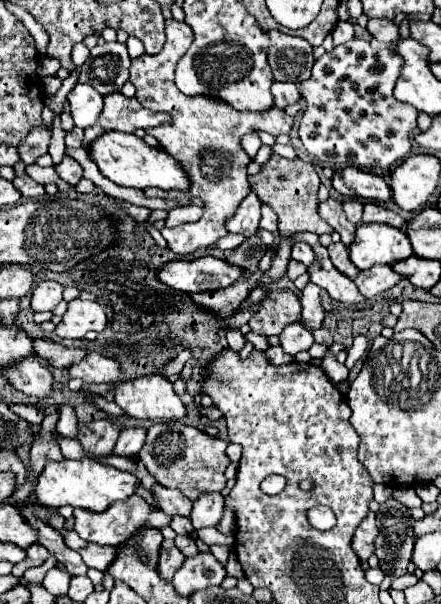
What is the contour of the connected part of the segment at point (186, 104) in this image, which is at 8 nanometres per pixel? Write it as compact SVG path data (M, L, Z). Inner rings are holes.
M166 19L164 49L154 57L144 53L138 59L132 59L132 67L130 67L130 81L136 87L136 99L142 103L142 107L162 109L162 111L172 113L174 117L172 125L152 127L152 129L146 129L146 133L156 137L160 149L166 151L170 157L174 157L184 167L190 179L190 187L186 191L180 191L180 189L162 191L162 189L148 187L144 189L146 197L178 199L182 205L188 205L190 199L200 197L206 203L204 215L200 221L160 231L170 251L178 255L188 255L188 253L194 253L196 249L206 249L210 243L228 235L228 231L224 231L226 217L234 215L242 199L250 193L248 171L246 171L248 155L242 149L242 137L254 131L266 131L270 135L290 133L294 125L294 117L290 117L286 111L276 109L276 107L270 107L260 113L236 111L228 103L216 97L204 97L204 95L188 97L180 93L174 83L174 67L178 59L188 51L188 45L192 45L192 29L184 21Z

